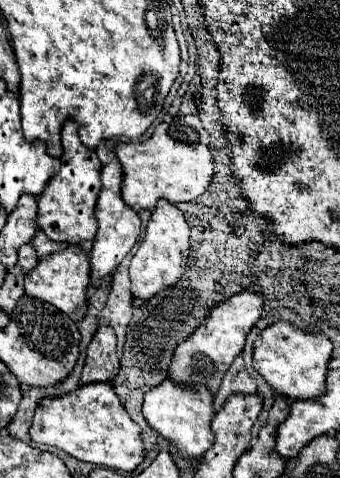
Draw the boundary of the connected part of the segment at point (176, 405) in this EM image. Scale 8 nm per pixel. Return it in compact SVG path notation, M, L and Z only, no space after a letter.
M170 377L164 379L158 387L150 389L144 397L144 407L142 413L146 417L146 421L168 441L172 441L182 457L192 457L198 459L202 457L212 441L214 441L214 433L212 433L212 419L214 419L214 397L206 387L190 389L186 385L178 385L174 383Z

